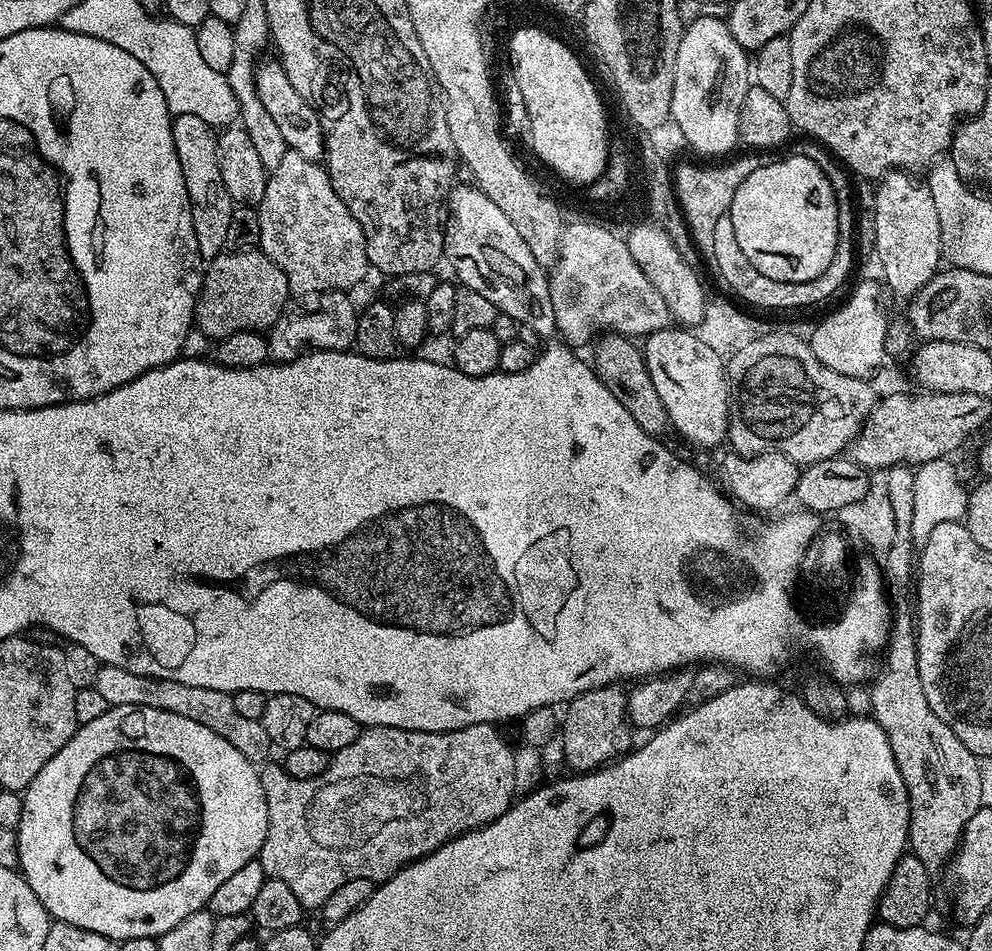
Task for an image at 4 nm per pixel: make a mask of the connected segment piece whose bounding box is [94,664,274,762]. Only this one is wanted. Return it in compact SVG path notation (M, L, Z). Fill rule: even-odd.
M106 664L97 669L94 687L113 708L129 704L150 706L154 710L170 710L170 714L182 714L182 718L202 722L202 726L210 726L210 730L222 734L222 738L226 738L226 742L230 742L234 750L240 751L247 760L253 762L267 761L268 751L273 751L274 746L264 727L258 720L244 717L235 708L230 692L210 690L206 686L186 686L186 682L174 682L142 674L130 674L130 670L122 670L122 666Z

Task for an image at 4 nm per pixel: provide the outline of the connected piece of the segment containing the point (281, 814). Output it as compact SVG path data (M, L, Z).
M475 724L449 732L415 732L414 730L402 730L401 728L370 728L365 727L346 750L335 753L329 759L328 768L318 774L318 778L306 778L299 780L290 774L279 763L268 762L259 769L262 790L266 794L266 810L268 811L268 829L266 838L260 847L259 862L265 877L269 880L286 882L290 891L296 895L298 902L306 910L323 909L326 898L338 890L338 886L345 882L351 882L353 878L366 878L373 882L388 880L400 868L430 855L438 846L458 838L464 832L472 832L476 828L485 828L490 822L494 822L514 802L516 791L514 790L514 748L504 741L501 729L494 724Z

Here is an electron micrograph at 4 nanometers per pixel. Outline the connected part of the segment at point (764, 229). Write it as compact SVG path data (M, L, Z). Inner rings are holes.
M788 156L785 160L766 162L734 194L734 202L729 206L728 217L734 222L734 235L738 237L738 247L742 254L750 258L750 266L766 278L774 278L787 284L801 284L818 278L830 266L838 246L838 206L828 173L819 168L808 156Z

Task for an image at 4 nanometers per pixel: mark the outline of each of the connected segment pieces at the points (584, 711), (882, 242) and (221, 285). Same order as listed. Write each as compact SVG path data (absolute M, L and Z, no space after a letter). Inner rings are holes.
M613 682L601 688L586 690L568 701L568 713L562 716L562 735L565 742L564 763L573 773L603 768L605 764L611 764L633 751L634 729L628 721L628 692L620 688L623 687Z
M903 170L885 174L875 185L876 213L872 216L872 232L876 235L876 256L884 271L883 283L896 296L911 298L941 267L942 237L940 215L930 190L919 179Z
M227 250L207 261L204 281L196 299L194 324L201 328L212 342L230 338L239 332L267 333L278 322L278 318L289 307L290 293L286 274L270 262L265 252L229 252Z

